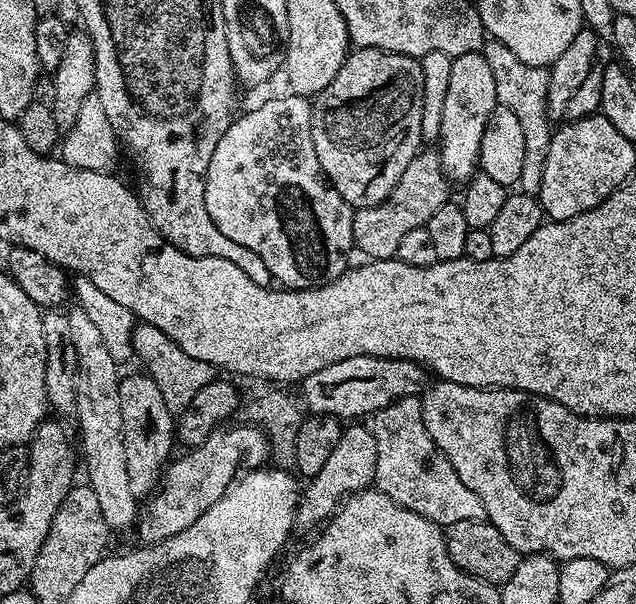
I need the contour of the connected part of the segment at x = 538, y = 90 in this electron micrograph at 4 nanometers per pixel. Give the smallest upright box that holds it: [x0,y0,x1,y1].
[482,38,552,194]

